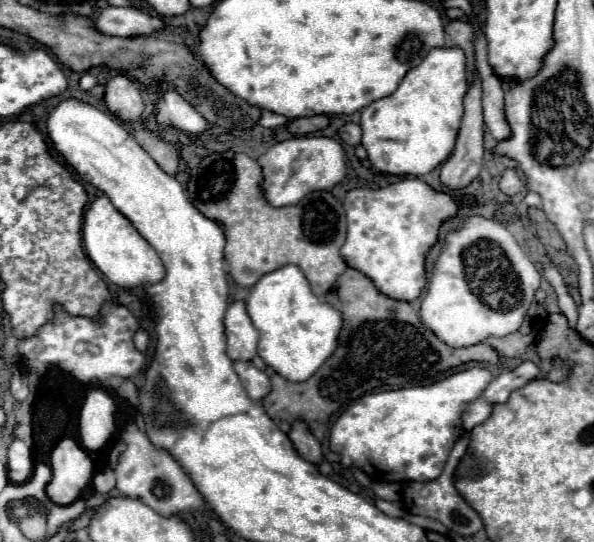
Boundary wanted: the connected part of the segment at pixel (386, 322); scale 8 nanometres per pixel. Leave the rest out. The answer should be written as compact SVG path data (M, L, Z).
M351 267L337 279L333 291L327 293L327 301L343 315L343 329L335 353L307 383L289 383L277 373L271 375L273 389L261 401L271 419L287 423L303 419L319 441L325 437L329 417L365 393L415 387L415 383L429 385L431 377L435 379L447 373L447 369L469 361L499 365L499 355L489 345L479 343L465 349L449 347L421 323L419 313L409 303L379 293L363 273Z

